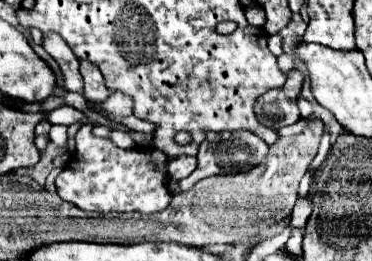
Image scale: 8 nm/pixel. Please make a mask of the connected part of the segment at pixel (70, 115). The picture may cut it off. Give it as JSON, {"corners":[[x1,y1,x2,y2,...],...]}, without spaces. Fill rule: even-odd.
{"corners":[[63,105,51,112,47,112,45,113,45,116,52,125,70,126,71,124,78,121,89,123,93,126,99,125,98,123,86,117,81,111,68,105]]}

